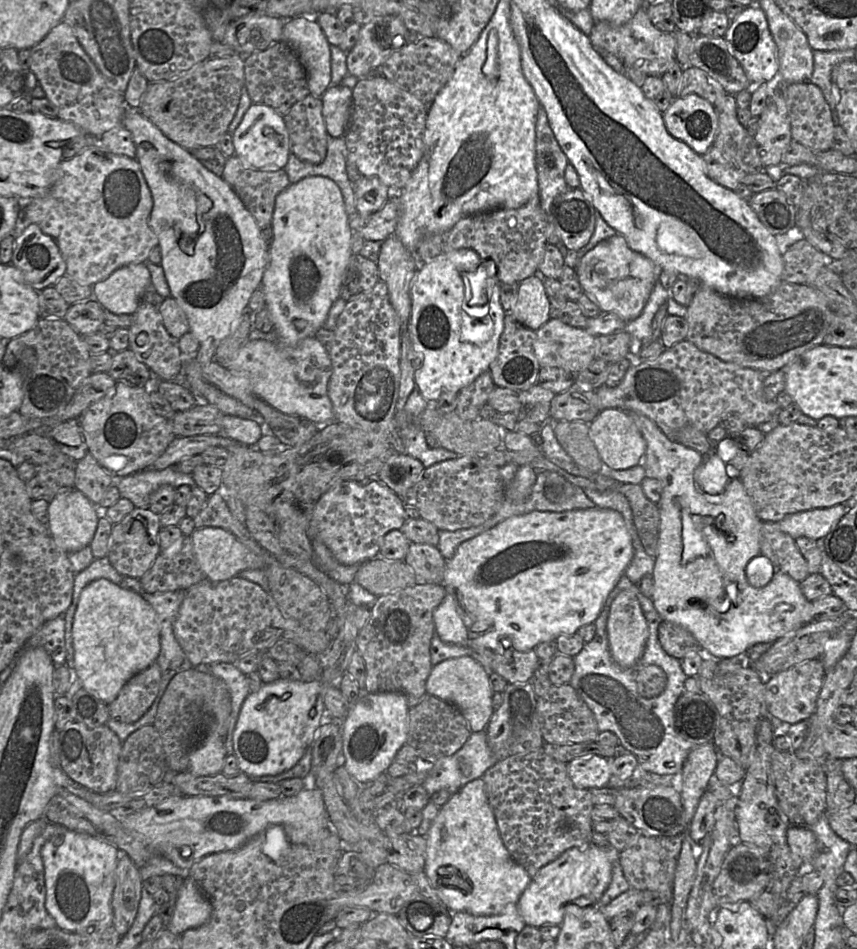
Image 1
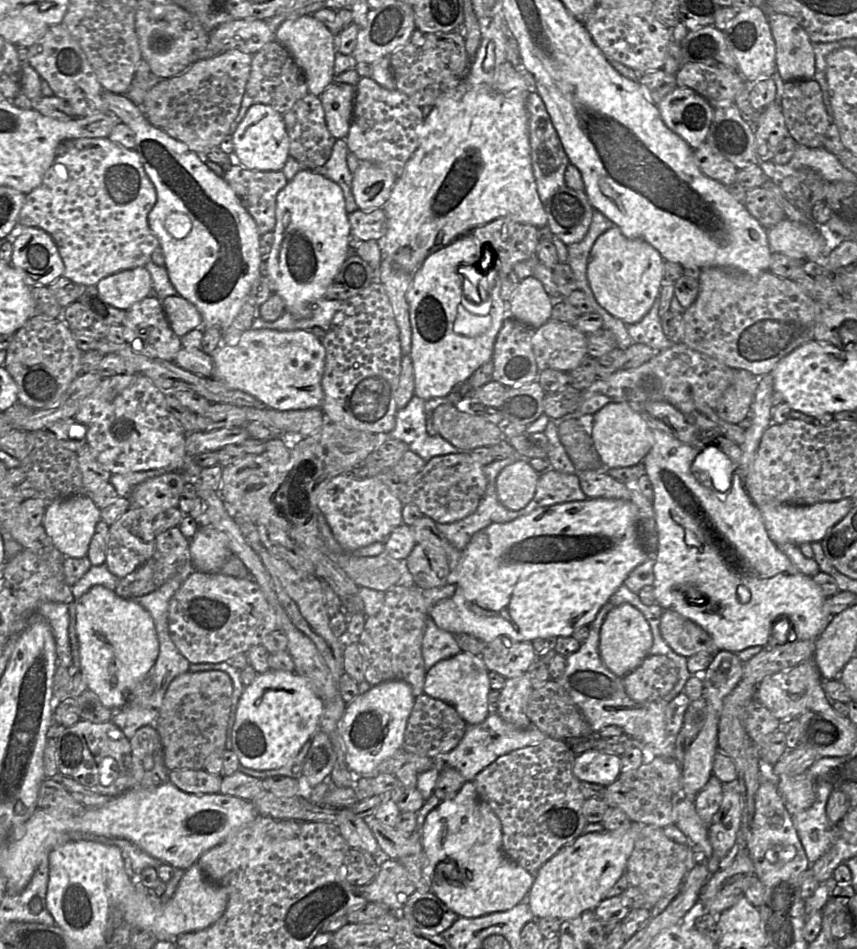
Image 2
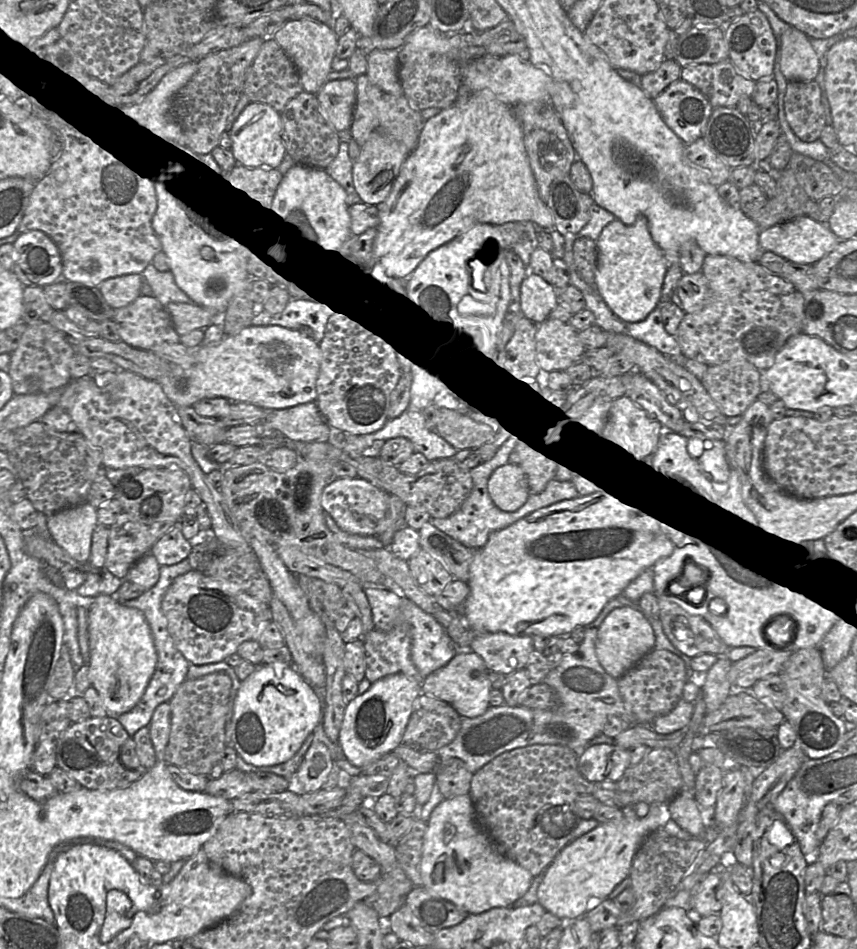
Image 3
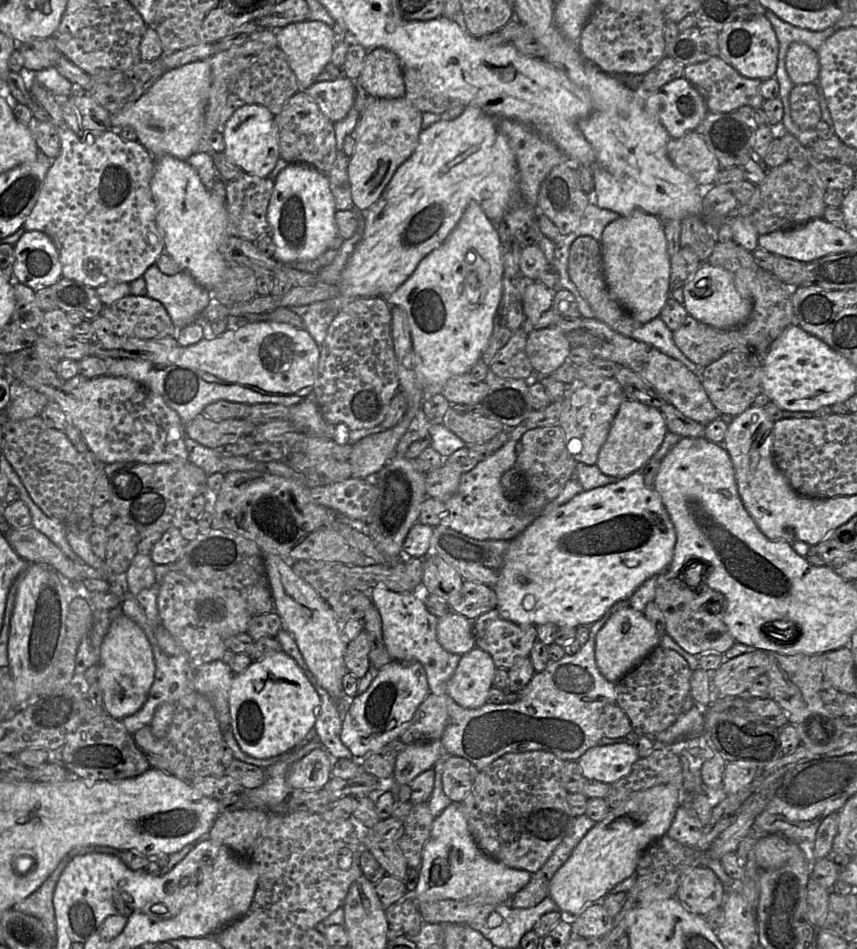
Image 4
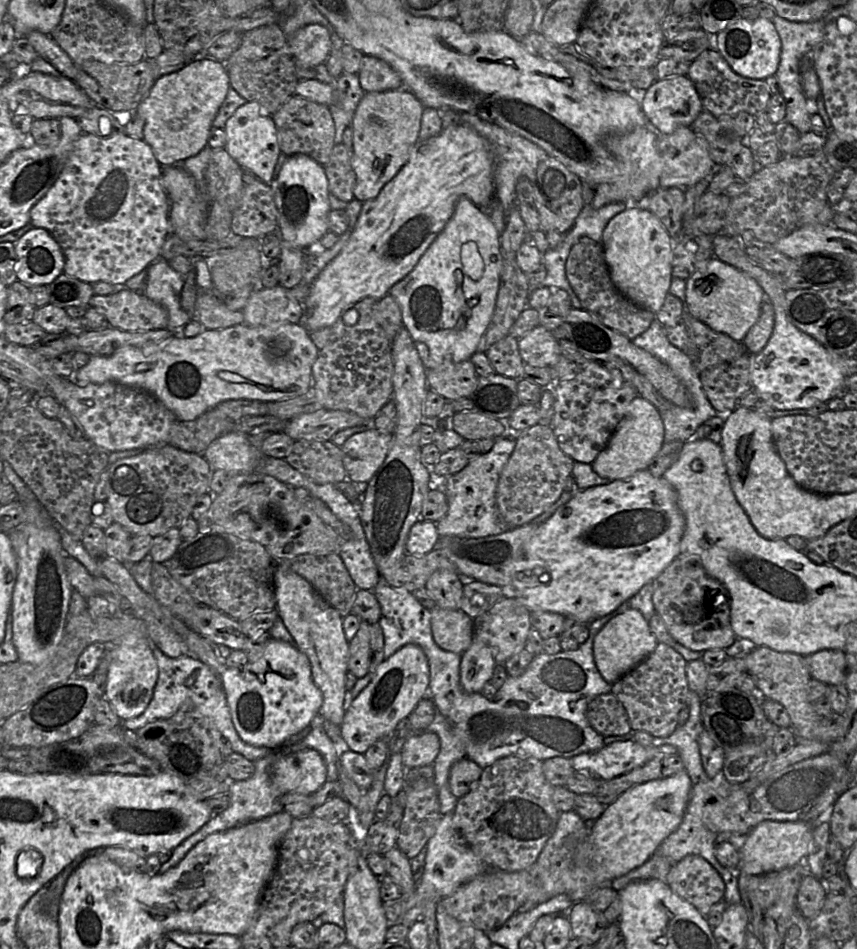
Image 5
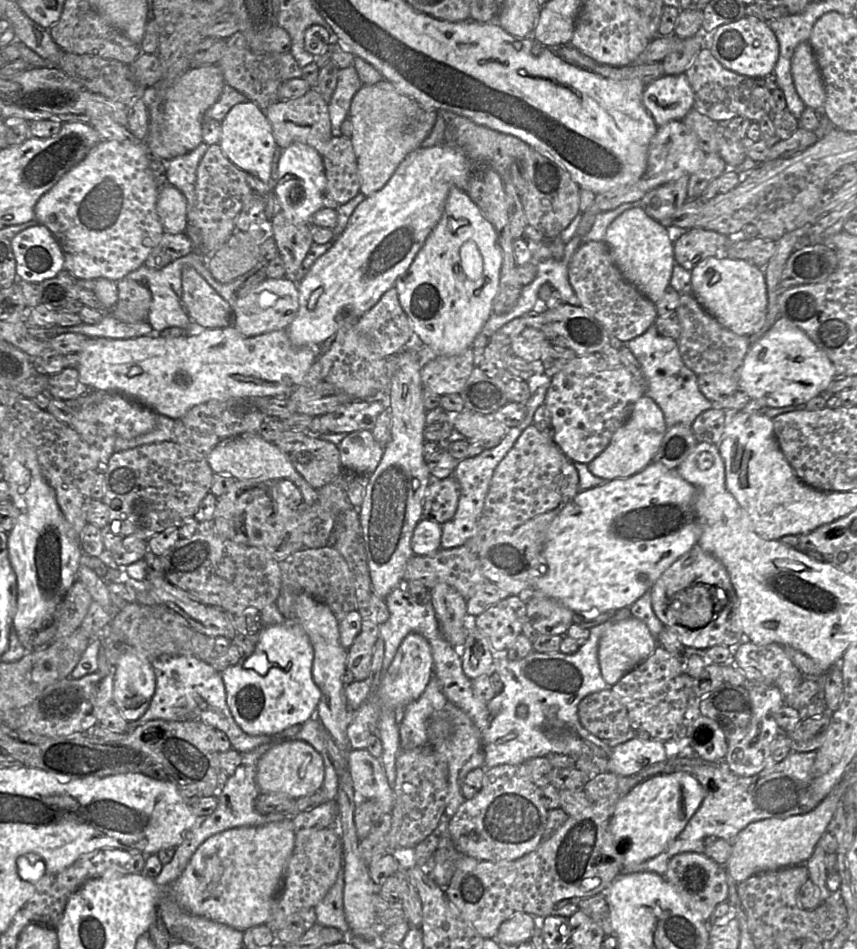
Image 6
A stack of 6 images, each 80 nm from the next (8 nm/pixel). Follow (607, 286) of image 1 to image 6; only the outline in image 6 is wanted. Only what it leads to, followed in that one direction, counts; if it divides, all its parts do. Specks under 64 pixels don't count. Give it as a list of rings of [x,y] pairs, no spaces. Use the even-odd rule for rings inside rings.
[[[640,206],[620,214],[609,225],[605,235],[613,261],[622,276],[646,298],[657,303],[670,283],[674,260],[674,235],[651,218]]]

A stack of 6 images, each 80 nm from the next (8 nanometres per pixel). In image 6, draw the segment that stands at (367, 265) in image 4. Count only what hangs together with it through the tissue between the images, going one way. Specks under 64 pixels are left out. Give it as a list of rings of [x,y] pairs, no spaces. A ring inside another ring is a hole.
[[[446,142],[429,148],[418,147],[405,157],[384,187],[358,205],[335,243],[297,283],[299,310],[286,328],[296,346],[314,347],[334,336],[340,327],[353,327],[394,286],[442,217],[450,189],[455,186],[467,192],[469,165],[465,154]]]

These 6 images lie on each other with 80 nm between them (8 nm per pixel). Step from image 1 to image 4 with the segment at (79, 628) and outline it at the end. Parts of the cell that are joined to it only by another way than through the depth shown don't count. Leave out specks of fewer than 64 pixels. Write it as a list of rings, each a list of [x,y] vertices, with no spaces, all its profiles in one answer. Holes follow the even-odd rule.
[[[120,615],[112,620],[100,650],[97,681],[103,691],[106,714],[123,719],[136,713],[145,703],[155,677],[155,660],[144,630],[131,618]]]

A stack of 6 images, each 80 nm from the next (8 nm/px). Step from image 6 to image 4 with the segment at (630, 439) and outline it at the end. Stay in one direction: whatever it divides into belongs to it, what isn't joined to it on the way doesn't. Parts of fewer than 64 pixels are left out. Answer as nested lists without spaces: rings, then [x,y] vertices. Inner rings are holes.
[[[626,399],[612,421],[607,439],[600,448],[596,466],[607,476],[624,479],[647,465],[666,433],[666,423],[659,409]]]

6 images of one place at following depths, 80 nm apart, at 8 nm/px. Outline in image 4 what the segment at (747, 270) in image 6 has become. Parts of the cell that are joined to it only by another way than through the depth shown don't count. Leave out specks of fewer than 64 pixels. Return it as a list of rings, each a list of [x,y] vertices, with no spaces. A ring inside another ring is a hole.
[[[702,262],[697,271],[682,287],[684,307],[688,315],[719,330],[729,330],[744,325],[751,317],[753,302],[739,294],[733,274],[725,268]]]

